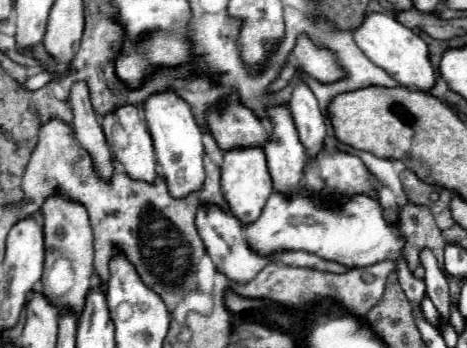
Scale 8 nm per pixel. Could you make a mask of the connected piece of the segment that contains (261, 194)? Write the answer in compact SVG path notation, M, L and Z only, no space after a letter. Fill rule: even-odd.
M235 146L227 152L223 152L223 164L221 164L221 190L223 196L231 208L231 212L243 222L249 224L261 216L261 210L273 192L273 180L267 170L265 152L261 146Z

